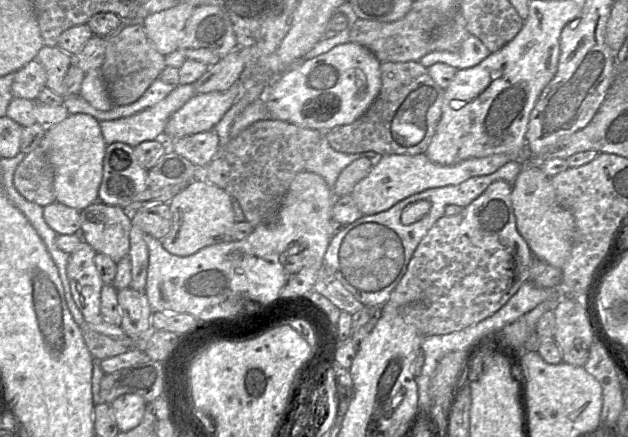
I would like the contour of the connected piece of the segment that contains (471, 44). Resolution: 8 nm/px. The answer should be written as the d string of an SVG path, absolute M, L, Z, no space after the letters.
M470 34L458 52L431 51L419 63L427 69L435 63L444 63L461 70L476 66L490 53L479 38Z

